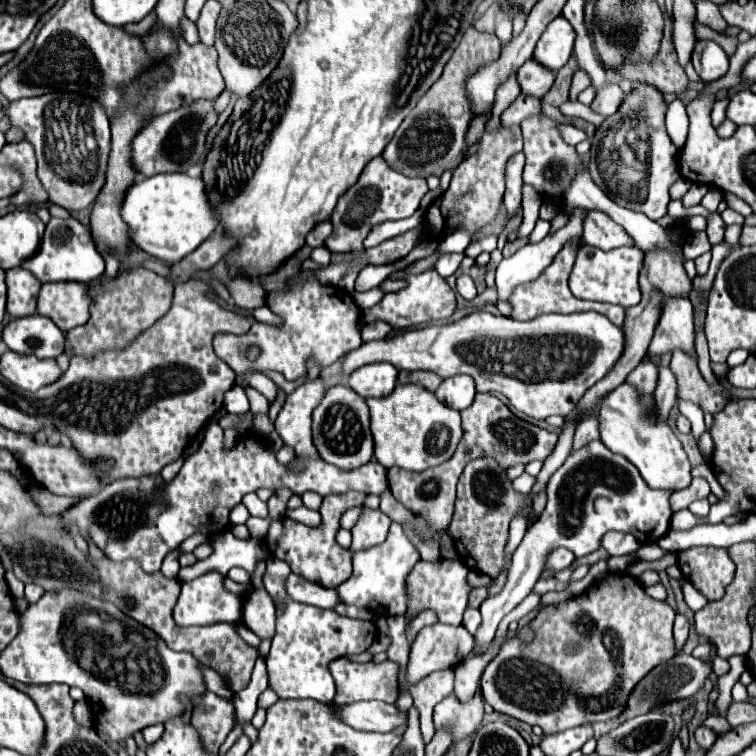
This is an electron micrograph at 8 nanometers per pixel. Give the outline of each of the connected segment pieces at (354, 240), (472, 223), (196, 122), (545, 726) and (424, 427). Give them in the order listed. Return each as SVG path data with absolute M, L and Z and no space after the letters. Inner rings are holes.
M380 156L370 160L362 170L358 182L350 186L340 198L330 216L334 226L330 238L326 238L324 246L330 252L354 252L364 250L364 238L368 236L370 228L386 222L386 220L402 220L412 216L418 208L422 198L428 192L428 184L424 178L408 178L396 170L392 170Z
M520 126L502 128L498 132L484 132L480 138L480 150L476 156L464 160L452 176L452 182L448 190L438 196L432 206L426 212L426 222L432 226L432 238L430 240L442 240L448 234L456 232L458 228L466 228L470 234L474 234L480 226L490 222L496 212L500 210L502 196L504 196L504 184L506 184L506 162L522 152L522 132Z
M194 100L188 106L180 106L178 110L170 110L166 114L160 114L156 118L152 118L152 122L140 130L140 134L134 138L132 142L132 162L134 168L142 174L142 176L154 176L160 172L188 172L190 166L194 164L204 164L210 148L206 146L206 136L210 132L210 128L216 124L220 112L216 112L214 108L214 100Z
M610 572L606 578L592 584L582 596L562 606L544 606L532 620L532 628L536 630L534 642L522 644L512 638L502 644L498 656L486 666L480 680L484 700L500 714L508 714L530 726L540 726L544 734L556 734L574 726L614 720L614 716L620 716L626 710L636 684L652 668L676 656L672 636L674 608L648 596L638 583L639 580L626 572Z
M398 384L390 396L366 398L372 418L374 456L386 468L398 466L412 472L422 472L452 458L460 440L460 412L442 404L434 392L420 384Z

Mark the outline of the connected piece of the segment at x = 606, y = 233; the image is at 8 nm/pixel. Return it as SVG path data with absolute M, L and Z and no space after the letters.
M588 210L584 216L584 232L582 232L582 242L596 246L600 250L612 250L618 246L630 246L634 244L628 232L616 224L608 214Z

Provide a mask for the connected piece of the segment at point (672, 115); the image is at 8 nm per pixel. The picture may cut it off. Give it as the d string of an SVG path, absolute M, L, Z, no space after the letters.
M674 100L668 106L666 112L666 128L668 128L668 136L670 140L682 148L684 140L688 136L688 116L686 116L686 106L680 100Z

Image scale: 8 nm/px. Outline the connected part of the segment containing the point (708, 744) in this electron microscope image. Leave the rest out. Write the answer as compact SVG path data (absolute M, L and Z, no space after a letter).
M700 726L698 730L696 730L696 742L698 742L698 746L700 748L704 748L704 750L710 750L712 748L712 744L716 742L716 732L712 732L710 728L704 728L704 726Z

